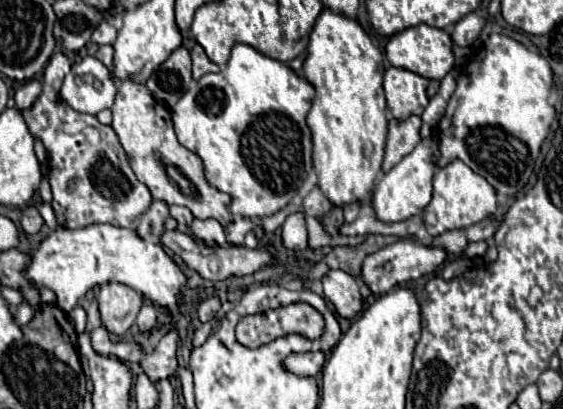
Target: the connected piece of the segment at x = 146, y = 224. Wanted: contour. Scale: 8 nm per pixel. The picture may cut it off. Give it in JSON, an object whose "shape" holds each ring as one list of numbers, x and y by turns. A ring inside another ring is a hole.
{"shape":[[153,200,148,211,138,219,136,233,144,239,156,239,164,231,168,217,170,217,168,205,163,201]]}

